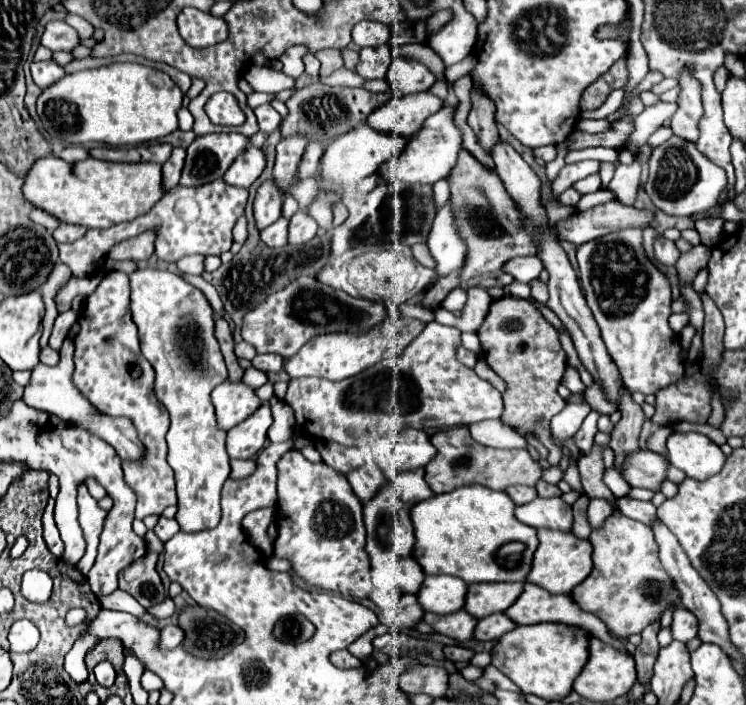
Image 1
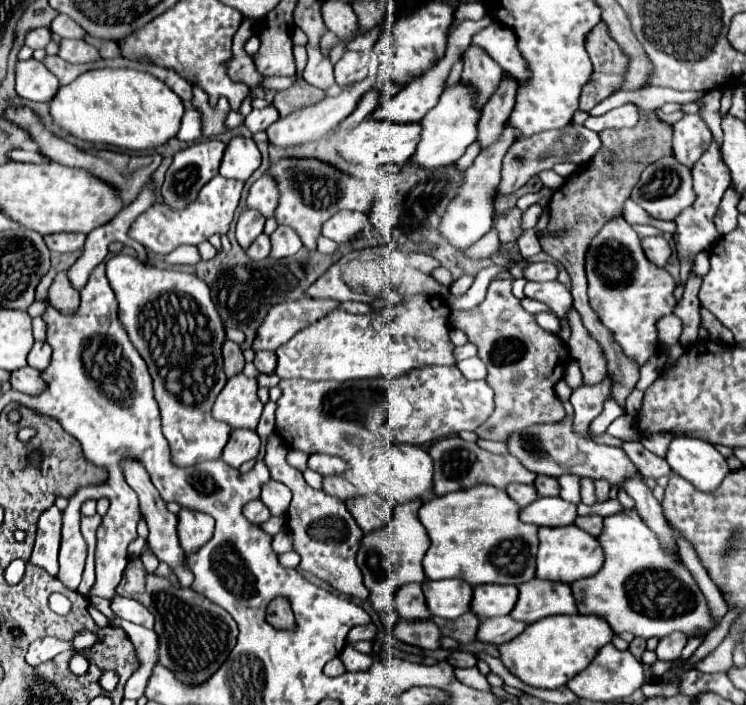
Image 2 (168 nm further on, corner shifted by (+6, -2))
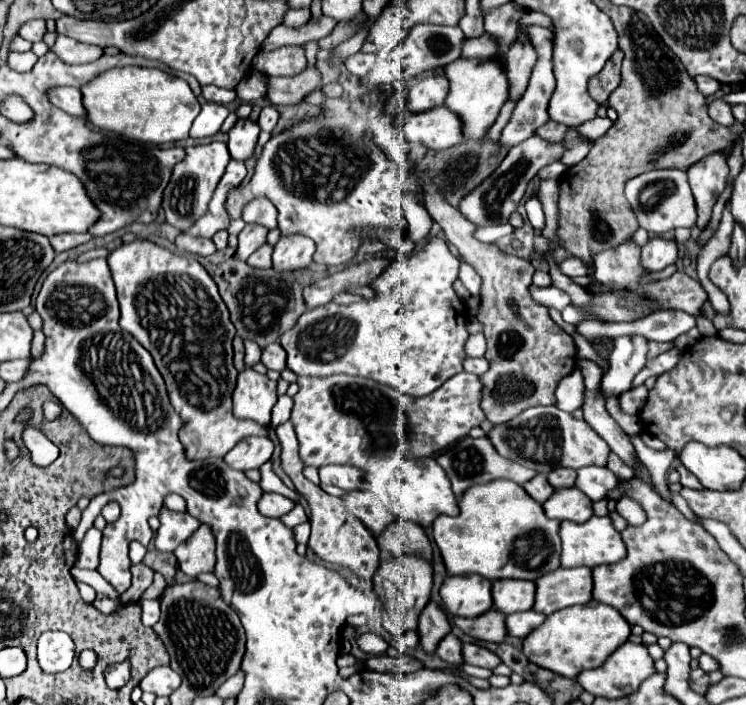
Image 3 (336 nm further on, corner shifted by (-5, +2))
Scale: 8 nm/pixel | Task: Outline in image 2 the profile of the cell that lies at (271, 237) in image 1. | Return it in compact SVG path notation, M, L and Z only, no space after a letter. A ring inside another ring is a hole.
M262 233L248 249L246 249L246 255L254 261L260 261L260 259L266 259L270 253L270 237L266 233Z

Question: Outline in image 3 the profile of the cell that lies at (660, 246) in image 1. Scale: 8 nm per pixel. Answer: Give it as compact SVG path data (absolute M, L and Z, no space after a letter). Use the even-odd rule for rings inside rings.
M651 237L641 251L641 263L649 271L661 271L677 261L677 251L679 249L673 239Z

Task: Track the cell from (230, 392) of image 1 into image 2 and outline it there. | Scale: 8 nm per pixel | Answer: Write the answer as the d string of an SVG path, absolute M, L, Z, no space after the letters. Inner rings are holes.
M242 373L230 377L212 407L212 417L228 423L232 429L256 429L262 415L262 403L256 389L256 379Z

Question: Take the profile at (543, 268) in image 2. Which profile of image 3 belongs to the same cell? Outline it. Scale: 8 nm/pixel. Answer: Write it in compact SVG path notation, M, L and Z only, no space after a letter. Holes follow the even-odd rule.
M571 257L571 259L561 261L561 263L559 263L559 269L561 269L563 275L567 275L567 277L571 277L571 279L577 277L577 275L587 275L587 273L589 273L587 265L585 265L583 261L579 261L577 257Z

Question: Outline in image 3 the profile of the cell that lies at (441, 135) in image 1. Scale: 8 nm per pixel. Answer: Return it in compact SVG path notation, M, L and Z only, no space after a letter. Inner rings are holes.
M463 59L453 61L451 65L445 67L445 75L451 83L449 95L445 99L445 107L451 109L459 121L463 121L463 137L471 141L479 141L485 137L487 129L495 123L503 103L507 101L507 75L505 75L505 65L501 61L493 59Z

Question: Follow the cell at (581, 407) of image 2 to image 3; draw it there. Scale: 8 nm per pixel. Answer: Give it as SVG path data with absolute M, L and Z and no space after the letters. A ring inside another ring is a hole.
M639 335L617 337L615 349L609 357L609 371L603 375L599 391L605 399L619 397L631 389L635 375L647 363L647 339Z

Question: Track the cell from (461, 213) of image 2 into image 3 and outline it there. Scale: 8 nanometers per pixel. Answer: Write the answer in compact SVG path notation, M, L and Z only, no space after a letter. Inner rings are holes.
M527 25L527 27L523 27L523 33L531 41L531 45L535 45L537 63L535 63L535 69L531 73L529 87L527 87L525 95L517 101L517 105L513 109L513 115L511 115L509 123L505 125L505 129L501 133L501 139L499 139L501 147L513 147L513 145L529 139L543 123L547 123L547 119L549 119L547 103L549 103L549 97L555 89L555 77L553 77L553 71L551 71L551 37L553 37L551 31L545 29L545 27L539 27L539 25Z

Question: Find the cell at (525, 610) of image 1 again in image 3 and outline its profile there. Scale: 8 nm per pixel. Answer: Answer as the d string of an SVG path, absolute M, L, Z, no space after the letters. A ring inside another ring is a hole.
M559 567L555 573L539 577L535 585L537 591L535 591L533 611L551 615L571 605L589 603L593 579L591 579L591 569L587 567L575 567L575 569Z

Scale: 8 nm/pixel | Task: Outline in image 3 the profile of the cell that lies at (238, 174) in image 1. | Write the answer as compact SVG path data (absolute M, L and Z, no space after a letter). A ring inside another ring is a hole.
M241 119L231 131L229 131L229 153L235 161L247 161L253 157L255 147L257 147L257 139L259 139L259 125L249 121L249 119Z

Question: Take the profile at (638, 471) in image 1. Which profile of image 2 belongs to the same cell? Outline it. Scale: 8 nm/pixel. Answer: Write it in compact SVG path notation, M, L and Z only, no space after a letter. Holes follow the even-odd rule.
M564 401L566 417L558 423L544 423L544 425L532 425L522 431L512 431L506 439L508 453L514 455L526 469L530 469L536 475L550 475L550 477L560 477L564 473L574 473L580 477L590 477L590 479L608 479L612 485L620 485L624 477L634 475L638 469L634 463L628 459L628 455L618 449L618 447L608 447L594 443L590 437L584 437L572 429L572 405Z

